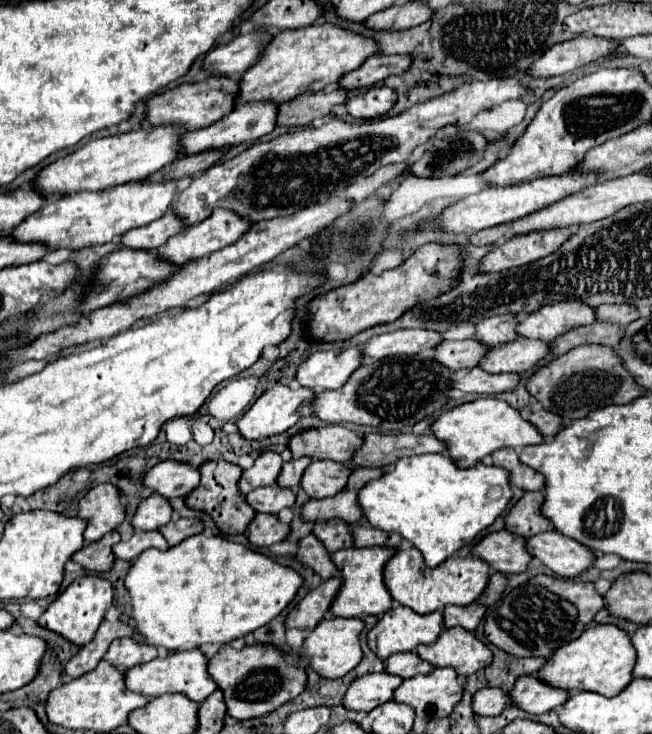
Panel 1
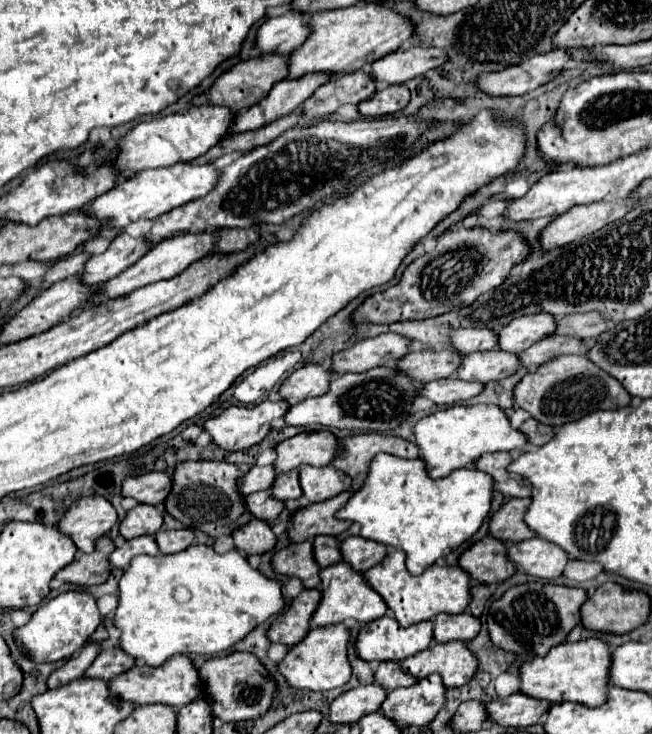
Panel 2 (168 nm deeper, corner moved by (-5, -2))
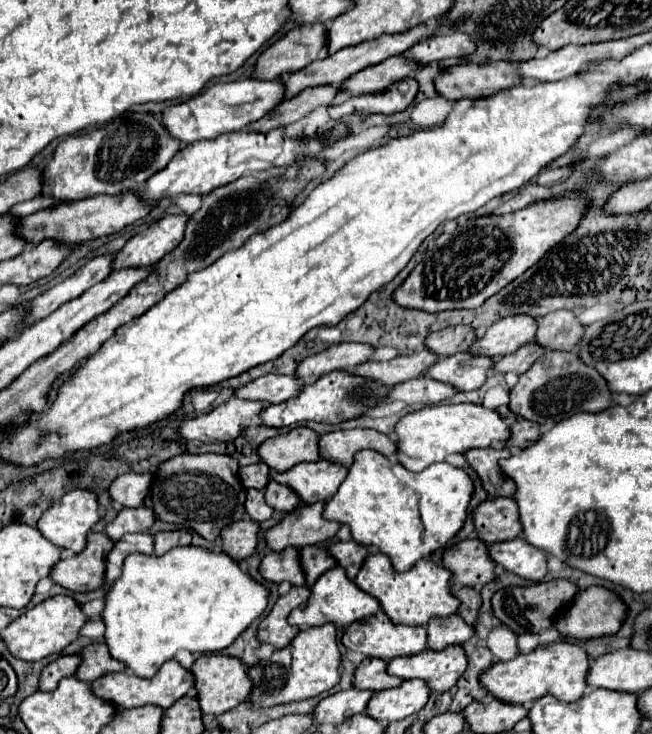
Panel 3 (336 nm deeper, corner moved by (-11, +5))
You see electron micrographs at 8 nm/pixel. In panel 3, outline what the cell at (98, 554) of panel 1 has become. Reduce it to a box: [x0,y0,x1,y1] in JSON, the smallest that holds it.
[50,533,112,591]

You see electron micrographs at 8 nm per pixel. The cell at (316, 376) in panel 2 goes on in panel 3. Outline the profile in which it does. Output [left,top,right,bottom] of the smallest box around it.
[236,373,304,405]

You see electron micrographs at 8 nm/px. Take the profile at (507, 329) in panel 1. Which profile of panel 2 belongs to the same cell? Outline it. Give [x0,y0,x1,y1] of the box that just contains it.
[450,328,496,356]

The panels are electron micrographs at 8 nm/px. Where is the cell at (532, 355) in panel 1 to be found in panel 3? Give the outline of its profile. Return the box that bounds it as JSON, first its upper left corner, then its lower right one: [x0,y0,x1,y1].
[428,353,492,391]

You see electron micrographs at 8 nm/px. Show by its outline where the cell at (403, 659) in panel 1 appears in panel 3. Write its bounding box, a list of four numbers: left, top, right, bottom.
[354,657,404,691]

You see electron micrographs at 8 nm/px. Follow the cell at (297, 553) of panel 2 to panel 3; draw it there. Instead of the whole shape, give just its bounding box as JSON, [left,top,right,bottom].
[260,549,304,585]

